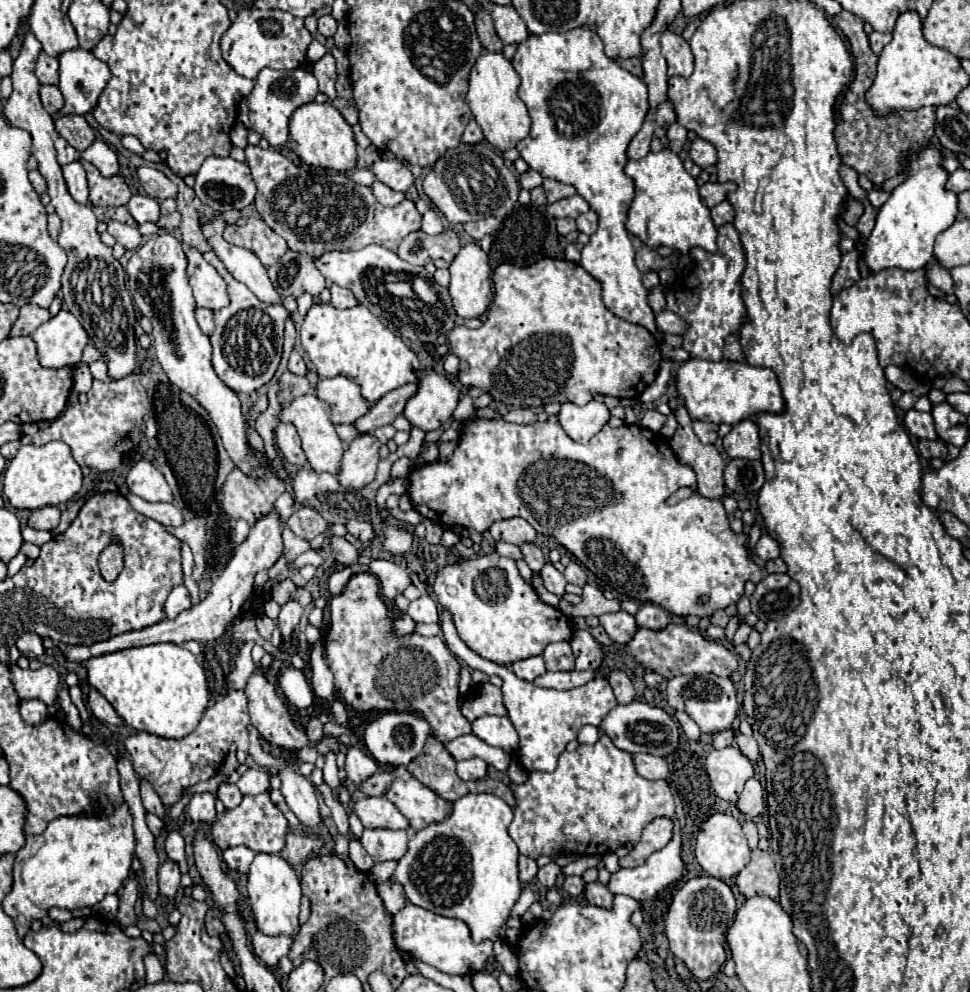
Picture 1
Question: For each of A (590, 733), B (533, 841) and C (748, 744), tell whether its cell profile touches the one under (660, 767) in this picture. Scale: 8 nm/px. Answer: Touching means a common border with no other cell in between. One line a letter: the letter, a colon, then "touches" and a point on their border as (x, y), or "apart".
A: apart
B: touches (641, 775)
C: apart

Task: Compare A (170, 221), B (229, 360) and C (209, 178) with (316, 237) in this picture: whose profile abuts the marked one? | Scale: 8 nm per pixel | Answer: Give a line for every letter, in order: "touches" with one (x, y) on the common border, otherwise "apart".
A: apart
B: apart
C: touches (252, 179)

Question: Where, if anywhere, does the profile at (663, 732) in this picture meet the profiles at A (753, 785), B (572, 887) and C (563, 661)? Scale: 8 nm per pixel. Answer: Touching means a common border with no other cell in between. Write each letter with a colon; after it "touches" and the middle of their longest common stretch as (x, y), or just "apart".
A: apart
B: apart
C: apart

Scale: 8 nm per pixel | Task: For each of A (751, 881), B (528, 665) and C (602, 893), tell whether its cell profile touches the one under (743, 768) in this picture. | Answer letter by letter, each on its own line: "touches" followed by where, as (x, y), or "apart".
A: apart
B: apart
C: apart

